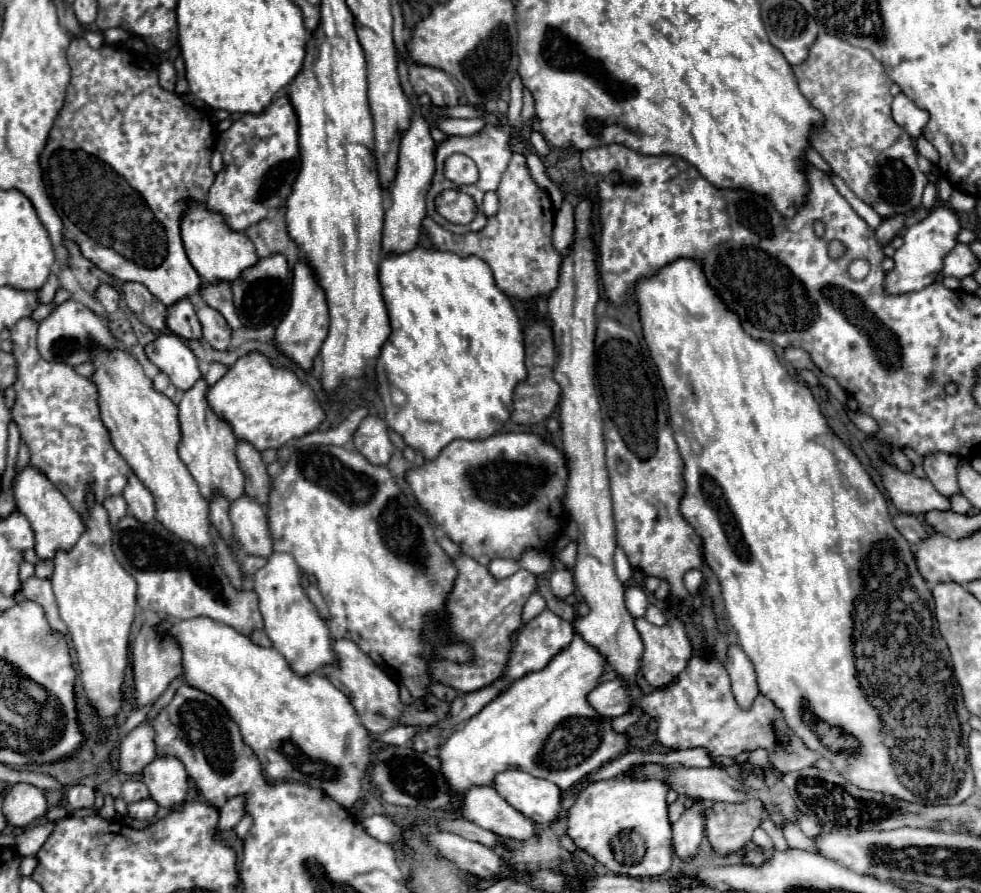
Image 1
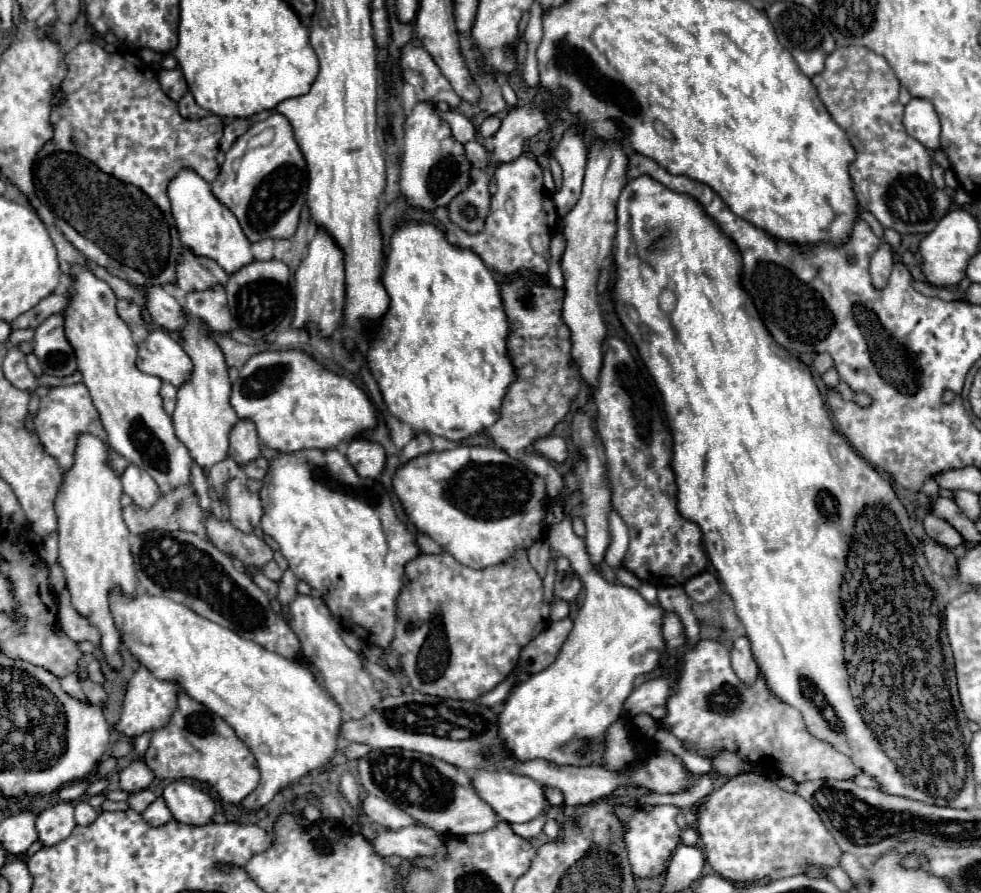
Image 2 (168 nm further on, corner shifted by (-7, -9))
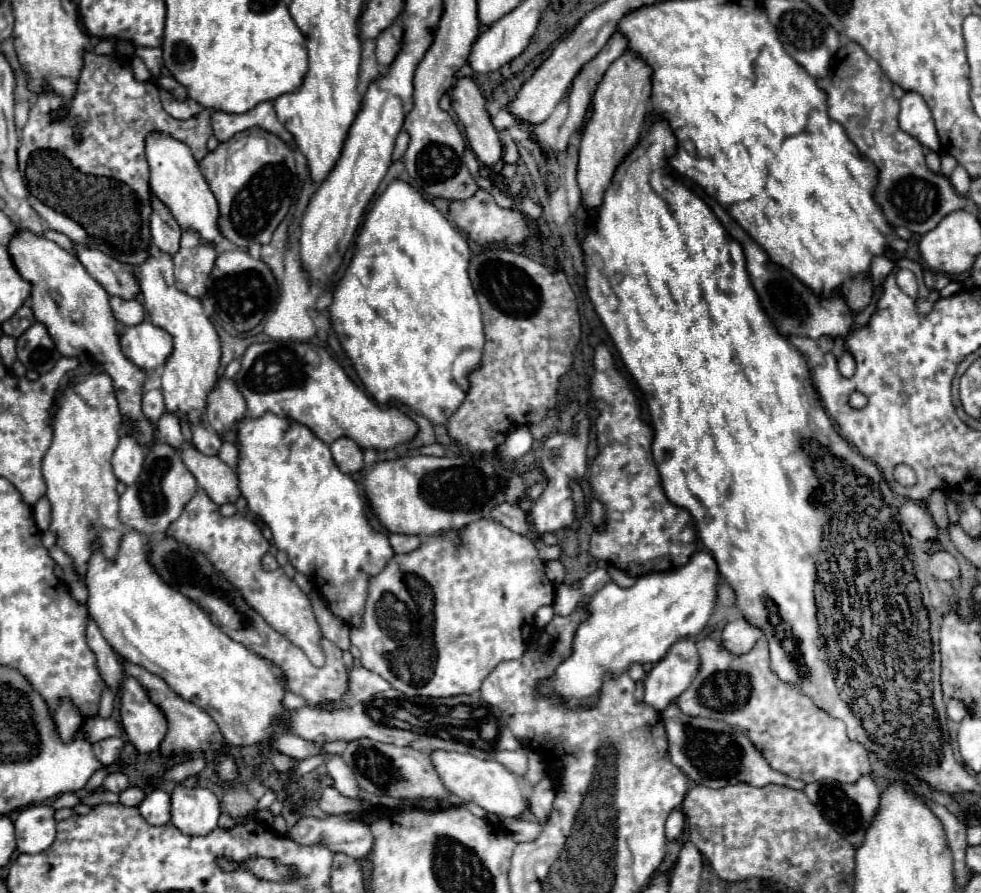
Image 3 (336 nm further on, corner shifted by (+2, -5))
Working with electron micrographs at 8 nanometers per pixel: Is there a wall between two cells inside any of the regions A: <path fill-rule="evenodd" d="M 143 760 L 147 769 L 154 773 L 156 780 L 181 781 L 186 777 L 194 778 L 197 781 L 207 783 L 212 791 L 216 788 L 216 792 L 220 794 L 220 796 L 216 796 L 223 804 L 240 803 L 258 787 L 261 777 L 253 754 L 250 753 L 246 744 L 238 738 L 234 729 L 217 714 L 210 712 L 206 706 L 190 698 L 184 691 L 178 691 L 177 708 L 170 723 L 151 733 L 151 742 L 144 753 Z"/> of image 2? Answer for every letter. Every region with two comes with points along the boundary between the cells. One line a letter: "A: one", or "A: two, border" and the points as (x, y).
A: one

